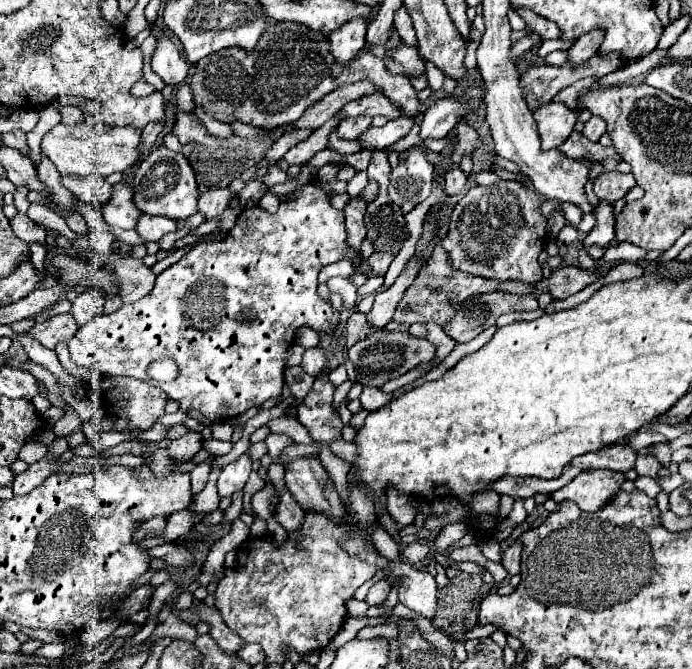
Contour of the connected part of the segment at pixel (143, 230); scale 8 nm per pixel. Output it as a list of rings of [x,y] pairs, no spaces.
[[[144,214],[138,220],[136,232],[140,234],[142,240],[150,240],[150,242],[158,242],[164,234],[168,232],[176,232],[176,222],[166,218],[166,216],[148,216]]]

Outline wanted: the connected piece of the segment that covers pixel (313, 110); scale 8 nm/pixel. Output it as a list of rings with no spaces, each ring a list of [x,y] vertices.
[[[360,80],[354,84],[344,84],[338,90],[326,94],[326,98],[318,100],[314,106],[310,106],[306,110],[306,114],[302,114],[302,118],[296,122],[298,128],[320,128],[326,120],[330,120],[342,106],[346,106],[352,100],[358,100],[362,96],[370,96],[380,92],[370,80]]]

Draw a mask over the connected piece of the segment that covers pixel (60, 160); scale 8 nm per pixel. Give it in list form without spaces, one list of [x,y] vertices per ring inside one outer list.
[[[82,122],[70,128],[64,124],[56,124],[42,138],[42,152],[56,164],[60,174],[108,176],[112,172],[126,172],[128,168],[136,166],[136,162],[142,156],[142,136],[140,130],[132,126],[104,126],[104,124],[90,126]]]

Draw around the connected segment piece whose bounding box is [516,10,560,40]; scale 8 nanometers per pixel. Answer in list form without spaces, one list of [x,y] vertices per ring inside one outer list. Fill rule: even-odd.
[[[516,10],[528,24],[528,28],[532,32],[536,32],[540,38],[544,40],[554,40],[554,38],[560,38],[560,30],[558,26],[554,26],[554,22],[548,22],[546,18],[540,18],[538,14],[534,14],[532,10]]]

